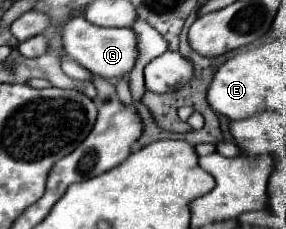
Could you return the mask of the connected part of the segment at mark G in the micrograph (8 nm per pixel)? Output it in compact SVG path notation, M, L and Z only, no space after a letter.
M75 16L65 20L61 30L63 48L69 58L79 62L93 74L103 78L119 78L131 72L137 58L137 36L129 28L101 28L87 22L83 16Z

